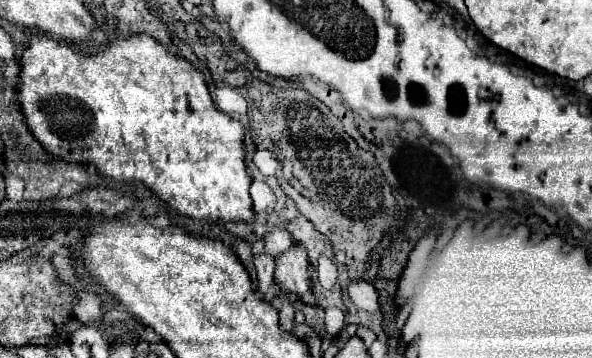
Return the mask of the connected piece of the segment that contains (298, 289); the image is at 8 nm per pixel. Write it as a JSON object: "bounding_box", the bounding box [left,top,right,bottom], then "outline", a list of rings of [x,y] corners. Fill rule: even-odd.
{"bounding_box":[274,244,310,298],"outline":[[[294,244],[288,252],[276,258],[274,282],[282,292],[300,298],[310,292],[310,276],[308,276],[308,254],[300,244]]]}

